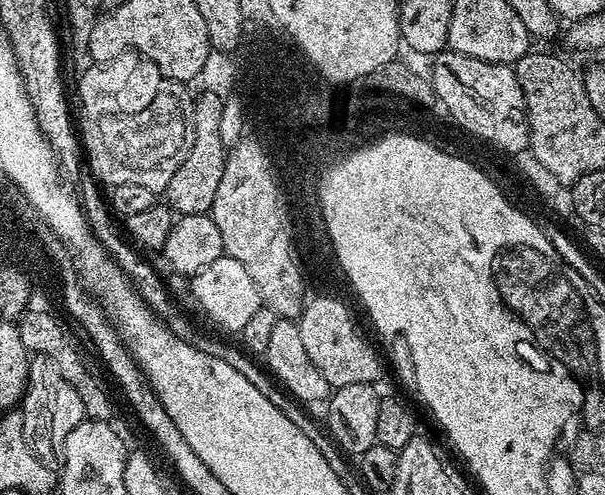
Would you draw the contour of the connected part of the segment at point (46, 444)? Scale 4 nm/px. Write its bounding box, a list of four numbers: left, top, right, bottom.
[19,355,86,462]

